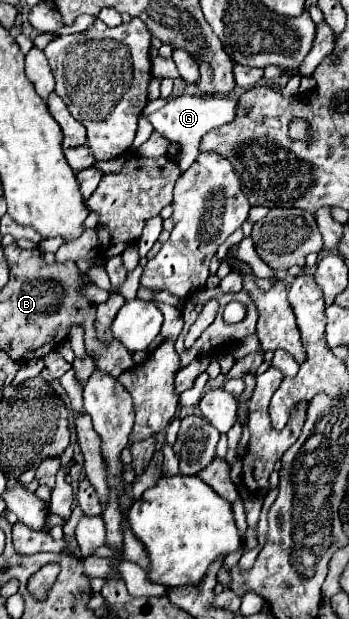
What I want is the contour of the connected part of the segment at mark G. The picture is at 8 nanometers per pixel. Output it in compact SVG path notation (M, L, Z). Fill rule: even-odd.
M185 94L185 96L179 96L179 98L167 100L167 104L161 110L153 112L149 118L151 118L151 124L153 124L155 132L159 132L163 138L171 140L173 144L181 146L177 162L179 168L184 172L195 162L195 158L199 154L201 138L207 132L231 122L237 116L235 108L237 108L237 98L233 98L233 100L223 98L223 96L203 96L203 98L199 98L199 96Z

